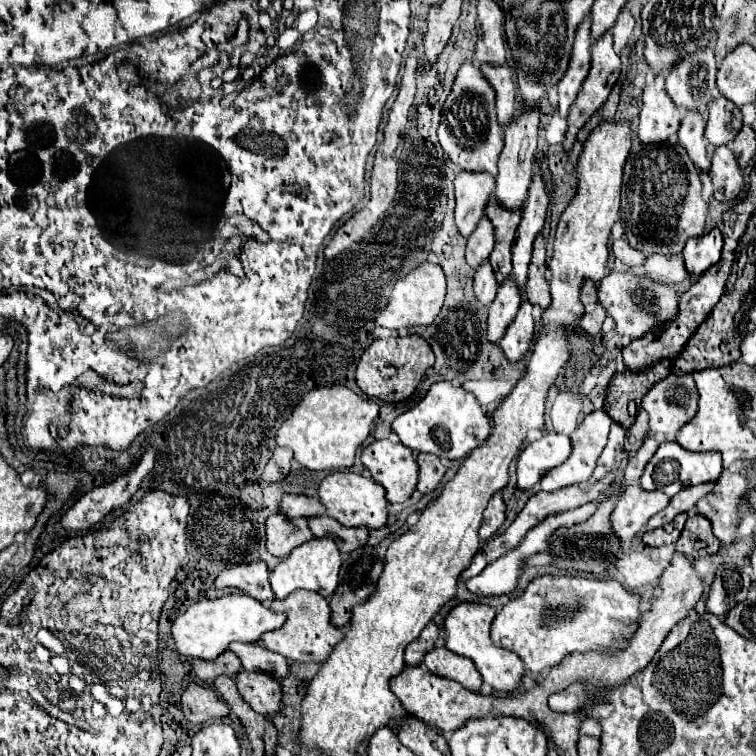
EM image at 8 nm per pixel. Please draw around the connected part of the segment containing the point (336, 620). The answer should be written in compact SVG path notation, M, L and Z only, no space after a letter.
M361 546L349 554L339 572L339 588L335 590L331 606L331 624L343 628L351 620L351 610L369 600L377 590L377 580L383 572L383 558L373 546Z

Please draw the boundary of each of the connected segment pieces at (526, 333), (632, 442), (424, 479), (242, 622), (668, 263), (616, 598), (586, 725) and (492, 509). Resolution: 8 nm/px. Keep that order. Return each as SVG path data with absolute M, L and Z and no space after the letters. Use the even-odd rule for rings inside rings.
M529 300L521 302L519 314L515 316L515 320L507 326L507 332L503 334L499 346L503 348L505 356L509 360L519 360L525 356L525 352L529 350L531 342L533 342L533 316L531 316L533 306L529 304Z
M639 408L637 412L637 418L633 422L633 426L627 430L627 436L625 436L625 452L627 456L633 456L635 454L635 448L639 448L639 444L643 442L643 436L649 432L649 416L643 408Z
M419 454L417 458L419 464L419 482L417 482L417 490L423 494L429 494L437 488L437 484L441 482L443 474L447 472L447 468L441 464L441 460L433 454Z
M227 594L217 600L199 600L187 608L185 614L177 616L171 626L171 634L175 640L177 650L183 656L201 658L201 660L215 660L223 654L231 642L259 642L259 638L269 632L277 630L285 624L287 616L281 612L271 612L265 604L257 602L247 594Z
M647 256L643 268L645 268L645 274L651 276L653 280L659 280L659 282L683 282L687 280L687 270L683 268L683 256Z
M550 575L535 578L523 596L511 598L503 610L497 614L491 626L491 640L505 650L515 652L523 662L525 668L531 670L533 674L543 674L545 670L559 666L565 656L575 654L575 652L615 652L627 648L633 632L639 626L641 618L641 596L635 592L629 592L627 588L621 586L619 580L607 578L606 580L597 578L587 578L579 575ZM561 610L561 618L557 618L553 612Z
M585 718L581 724L581 732L579 734L591 734L591 736L599 738L602 730L599 722L595 718Z
M495 492L495 496L489 500L485 512L483 512L483 524L479 528L479 536L483 540L489 540L505 522L505 502L501 498L501 492Z

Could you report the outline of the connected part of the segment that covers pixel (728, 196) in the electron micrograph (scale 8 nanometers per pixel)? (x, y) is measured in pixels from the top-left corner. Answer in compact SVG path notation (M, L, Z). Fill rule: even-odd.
M719 146L711 158L709 178L715 186L715 200L731 202L743 188L743 176L739 172L737 160L727 146Z

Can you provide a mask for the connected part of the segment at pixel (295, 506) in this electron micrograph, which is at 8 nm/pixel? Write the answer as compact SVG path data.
M285 494L281 500L281 512L287 518L299 518L299 516L323 516L325 508L319 502L317 496L305 496L305 494Z

